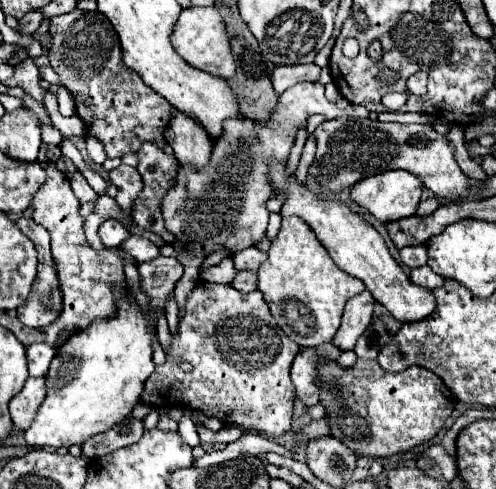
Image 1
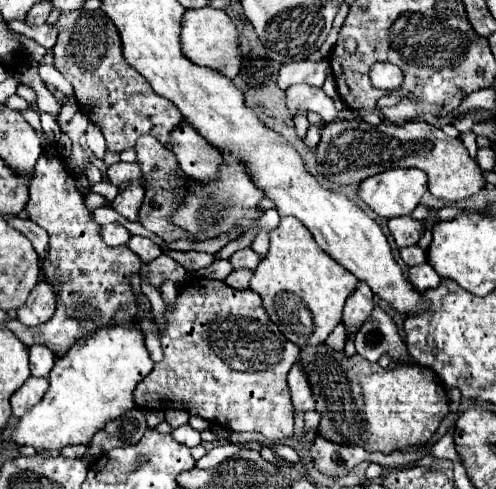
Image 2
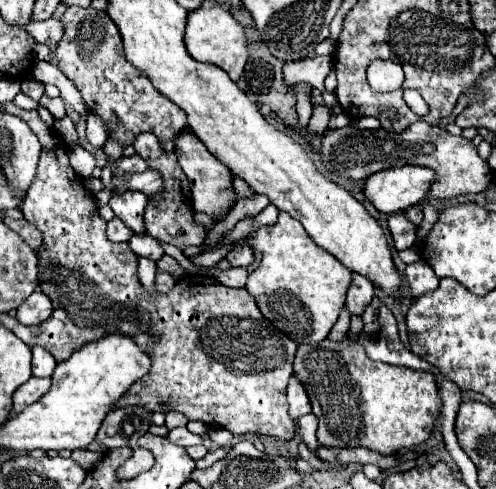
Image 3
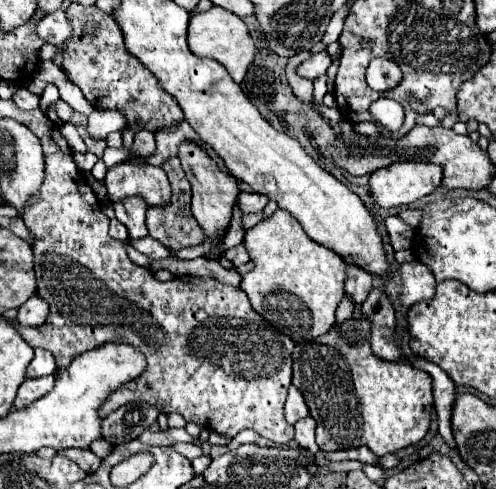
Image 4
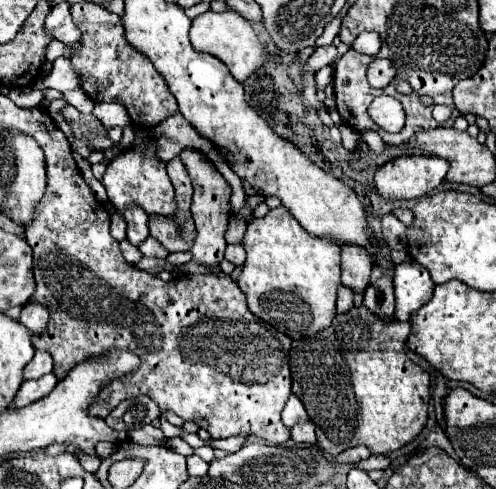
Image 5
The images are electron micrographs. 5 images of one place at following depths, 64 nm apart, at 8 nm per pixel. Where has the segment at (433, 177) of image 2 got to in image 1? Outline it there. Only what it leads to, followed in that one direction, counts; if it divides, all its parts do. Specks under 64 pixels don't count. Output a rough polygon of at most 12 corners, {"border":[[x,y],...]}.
{"border":[[342,116],[314,130],[308,174],[340,192],[400,168],[446,200],[470,192],[430,124]]}

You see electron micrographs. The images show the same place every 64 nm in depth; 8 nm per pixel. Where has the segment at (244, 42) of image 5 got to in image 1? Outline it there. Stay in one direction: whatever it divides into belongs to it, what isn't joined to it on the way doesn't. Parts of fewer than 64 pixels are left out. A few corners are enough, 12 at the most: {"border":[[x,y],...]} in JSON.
{"border":[[214,6],[182,10],[172,32],[178,56],[232,78],[236,62]]}

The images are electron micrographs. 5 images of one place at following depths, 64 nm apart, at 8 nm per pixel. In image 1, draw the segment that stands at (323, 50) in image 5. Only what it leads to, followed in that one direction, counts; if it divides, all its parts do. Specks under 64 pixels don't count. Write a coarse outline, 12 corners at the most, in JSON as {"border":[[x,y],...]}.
{"border":[[316,64],[276,66],[272,84],[278,94],[298,82],[316,82]]}

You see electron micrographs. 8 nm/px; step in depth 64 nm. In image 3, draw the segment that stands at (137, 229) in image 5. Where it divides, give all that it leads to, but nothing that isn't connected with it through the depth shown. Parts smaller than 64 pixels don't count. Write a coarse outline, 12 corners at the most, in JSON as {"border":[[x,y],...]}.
{"border":[[142,192],[110,198],[110,208],[134,234],[144,234]]}

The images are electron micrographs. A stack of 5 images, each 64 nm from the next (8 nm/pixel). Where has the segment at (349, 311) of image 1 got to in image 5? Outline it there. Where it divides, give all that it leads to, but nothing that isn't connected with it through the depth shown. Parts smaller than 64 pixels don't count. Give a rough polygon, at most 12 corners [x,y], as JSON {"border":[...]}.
{"border":[[362,246],[342,248],[342,284],[364,292],[372,262]]}

